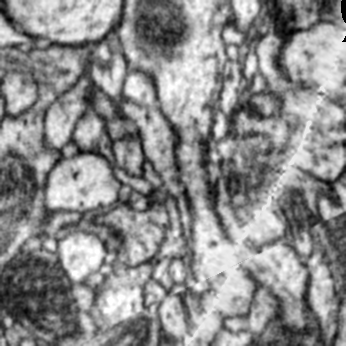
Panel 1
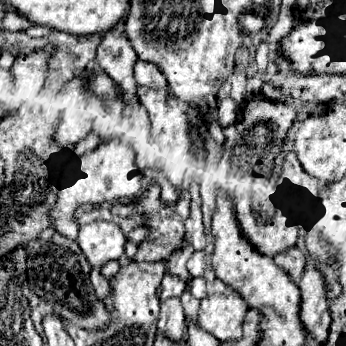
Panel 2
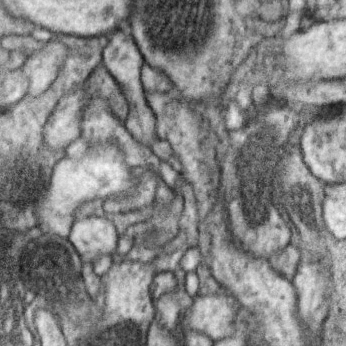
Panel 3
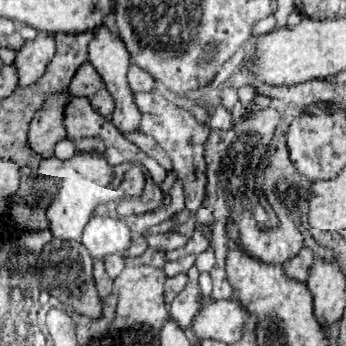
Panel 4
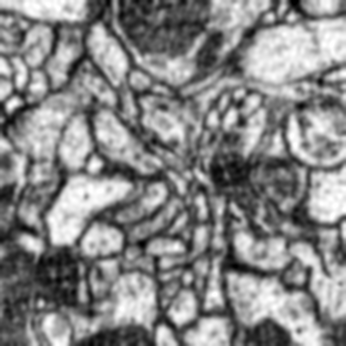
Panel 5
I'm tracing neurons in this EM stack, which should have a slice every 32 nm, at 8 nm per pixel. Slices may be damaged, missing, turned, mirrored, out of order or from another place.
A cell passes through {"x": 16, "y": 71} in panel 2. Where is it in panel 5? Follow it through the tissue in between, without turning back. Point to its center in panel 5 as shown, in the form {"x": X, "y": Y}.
{"x": 38, "y": 45}

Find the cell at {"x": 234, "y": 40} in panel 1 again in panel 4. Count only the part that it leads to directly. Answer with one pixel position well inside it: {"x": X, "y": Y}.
{"x": 264, "y": 26}

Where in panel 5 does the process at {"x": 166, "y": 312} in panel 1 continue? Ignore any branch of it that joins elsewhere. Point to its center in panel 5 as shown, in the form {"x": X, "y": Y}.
{"x": 186, "y": 309}

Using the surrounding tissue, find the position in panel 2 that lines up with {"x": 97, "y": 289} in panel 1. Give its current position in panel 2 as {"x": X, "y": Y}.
{"x": 116, "y": 279}

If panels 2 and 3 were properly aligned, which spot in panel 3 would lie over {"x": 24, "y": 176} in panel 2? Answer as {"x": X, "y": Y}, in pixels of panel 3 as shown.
{"x": 17, "y": 173}

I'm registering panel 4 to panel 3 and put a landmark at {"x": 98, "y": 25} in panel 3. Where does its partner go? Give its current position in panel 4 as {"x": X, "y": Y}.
{"x": 85, "y": 22}

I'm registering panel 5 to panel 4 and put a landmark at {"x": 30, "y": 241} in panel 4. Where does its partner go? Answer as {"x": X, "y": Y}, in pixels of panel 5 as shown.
{"x": 28, "y": 248}

